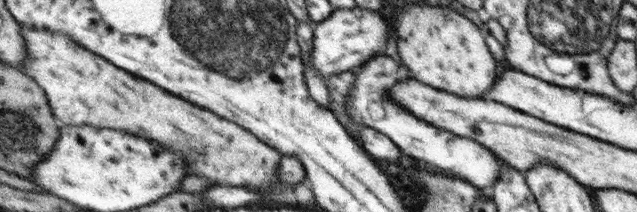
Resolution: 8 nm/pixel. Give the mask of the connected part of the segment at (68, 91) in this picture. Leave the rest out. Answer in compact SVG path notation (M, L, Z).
M23 24L20 25L20 28L24 34L25 45L29 48L29 58L25 59L25 66L22 70L25 73L28 73L29 76L32 76L44 88L49 98L50 108L61 124L79 126L89 125L95 128L114 128L133 135L145 137L163 145L163 147L167 147L167 149L173 148L173 150L175 150L177 154L181 154L185 160L191 160L191 172L193 172L193 174L197 174L197 176L205 176L205 178L209 178L209 182L213 180L215 184L221 180L221 184L229 184L229 186L253 186L253 188L261 188L261 190L265 190L265 188L267 188L267 184L269 184L269 180L275 180L279 154L277 154L273 148L265 146L263 142L259 142L259 140L257 140L251 132L247 132L245 128L241 128L241 126L233 124L233 121L229 122L229 120L225 120L225 118L217 116L217 114L215 114L215 112L211 112L211 110L201 108L189 100L184 100L183 98L180 98L179 95L167 92L167 90L163 90L161 86L153 84L153 82L147 82L144 78L141 78L132 72L127 72L124 68L119 68L116 64L113 64L109 62L109 60L105 59L104 56L83 47L83 45L79 42L76 42L73 38L70 38L65 34L57 34L45 29L26 28Z

